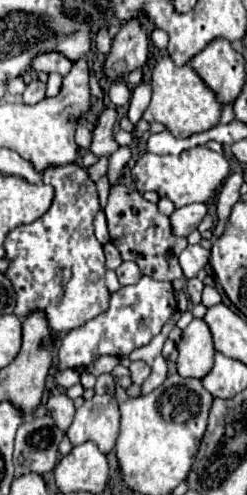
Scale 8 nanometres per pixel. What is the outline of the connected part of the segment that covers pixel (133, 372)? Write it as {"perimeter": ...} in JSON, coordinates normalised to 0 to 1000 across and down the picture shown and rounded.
{"perimeter":[[[534,729],[518,745],[526,745],[526,766],[551,778],[575,778],[607,758],[607,741],[583,729]]]}

